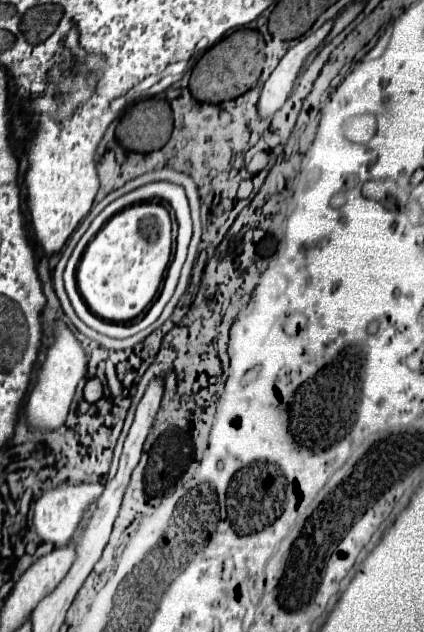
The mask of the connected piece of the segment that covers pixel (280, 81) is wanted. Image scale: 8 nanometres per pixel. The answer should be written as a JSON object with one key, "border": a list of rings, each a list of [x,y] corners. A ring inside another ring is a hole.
{"border":[[[330,18],[316,32],[304,36],[294,48],[286,52],[286,56],[280,60],[280,64],[276,66],[276,70],[270,74],[270,78],[262,88],[262,96],[258,102],[260,116],[272,116],[286,102],[296,78],[304,68],[304,60],[326,40],[326,36],[334,26],[334,20],[336,18]]]}

